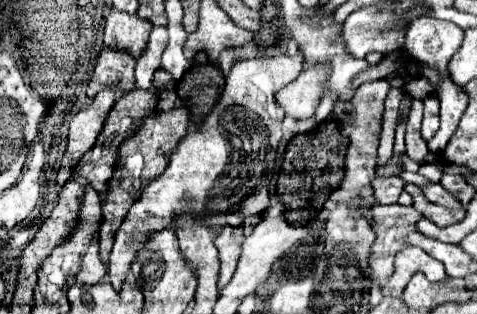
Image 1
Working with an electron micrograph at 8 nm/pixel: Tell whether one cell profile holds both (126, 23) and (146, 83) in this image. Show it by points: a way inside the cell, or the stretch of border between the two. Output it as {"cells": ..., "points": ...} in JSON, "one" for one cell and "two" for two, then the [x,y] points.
{"cells":"two","points":[[136,59],[138,59],[142,55],[145,45],[148,43],[149,35],[152,31],[153,25]]}

